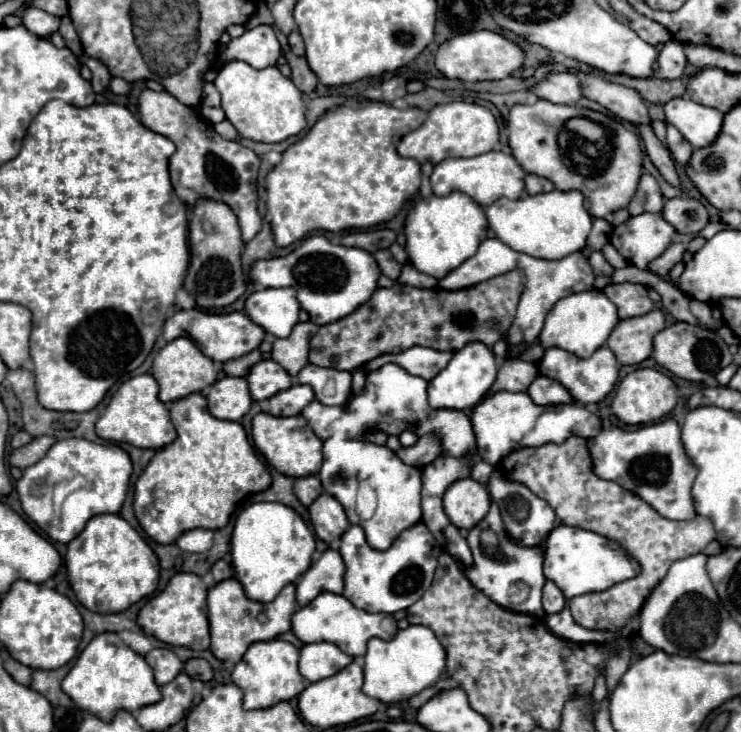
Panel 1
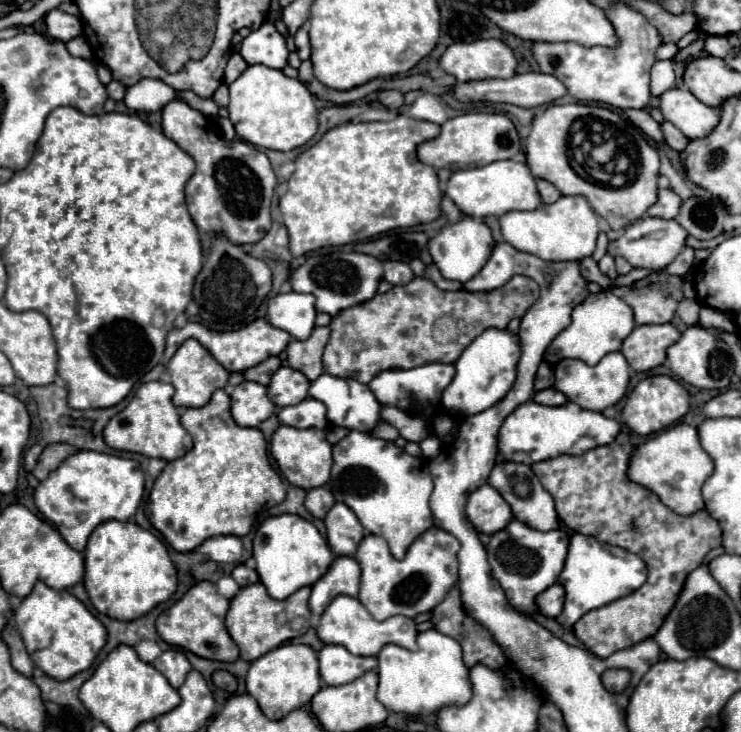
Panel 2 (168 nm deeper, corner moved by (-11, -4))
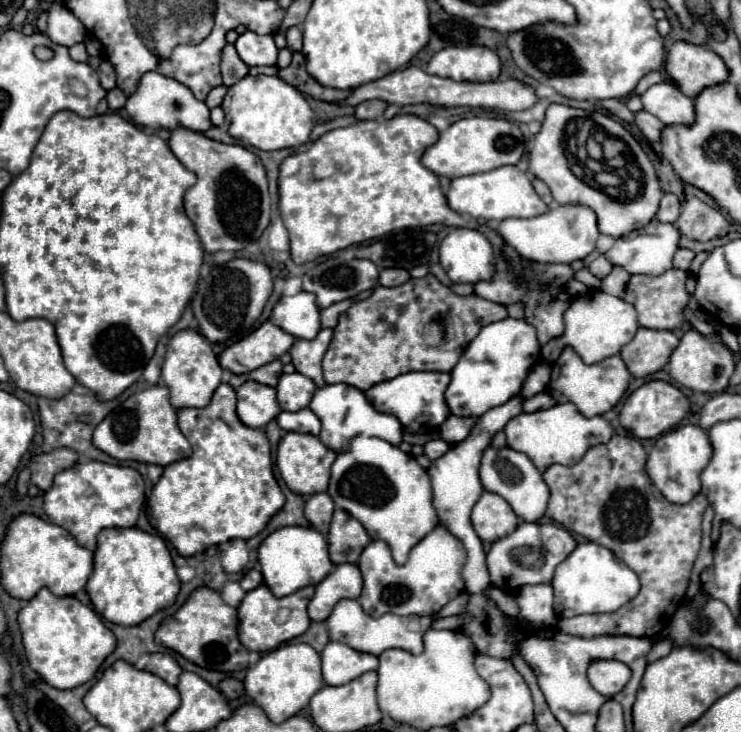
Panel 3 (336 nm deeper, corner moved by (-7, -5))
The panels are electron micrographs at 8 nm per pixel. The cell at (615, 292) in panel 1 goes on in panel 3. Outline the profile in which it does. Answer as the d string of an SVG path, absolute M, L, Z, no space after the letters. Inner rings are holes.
M669 269L659 277L631 275L631 279L627 283L625 301L637 309L639 325L647 327L647 329L667 329L667 331L681 329L685 325L683 311L689 301L685 281L687 281L687 271L681 271L681 269Z

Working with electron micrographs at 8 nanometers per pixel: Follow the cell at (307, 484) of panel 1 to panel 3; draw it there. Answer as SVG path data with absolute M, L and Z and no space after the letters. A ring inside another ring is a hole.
M327 493L311 495L305 501L305 517L323 535L327 535L327 531L329 531L329 523L331 523L333 509L335 509L333 499Z

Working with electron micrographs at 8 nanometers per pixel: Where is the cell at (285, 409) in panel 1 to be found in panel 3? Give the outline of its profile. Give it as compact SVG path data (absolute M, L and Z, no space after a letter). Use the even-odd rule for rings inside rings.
M301 409L295 413L289 411L281 411L277 415L277 423L283 431L293 431L293 433L311 433L311 435L319 435L319 419L311 409Z

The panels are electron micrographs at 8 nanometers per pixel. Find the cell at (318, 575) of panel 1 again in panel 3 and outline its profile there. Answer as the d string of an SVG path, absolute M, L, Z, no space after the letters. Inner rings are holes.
M343 563L337 565L317 587L315 595L309 603L309 617L311 621L325 621L335 603L341 599L357 599L361 595L363 577L357 565Z

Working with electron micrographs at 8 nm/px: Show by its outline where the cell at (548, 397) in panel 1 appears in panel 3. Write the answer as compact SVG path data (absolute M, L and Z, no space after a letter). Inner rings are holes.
M543 391L543 393L537 393L531 399L523 401L523 411L533 413L533 411L541 411L541 409L547 409L547 407L553 407L553 405L555 405L555 401L551 399L551 395Z

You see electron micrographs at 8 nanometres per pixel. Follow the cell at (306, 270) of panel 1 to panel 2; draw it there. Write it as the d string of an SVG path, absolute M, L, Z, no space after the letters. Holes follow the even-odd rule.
M331 252L331 254L309 256L305 264L301 264L289 274L287 282L291 284L293 292L313 294L317 298L315 302L317 312L337 316L341 310L369 302L375 296L381 278L383 278L383 264L375 256L361 252Z

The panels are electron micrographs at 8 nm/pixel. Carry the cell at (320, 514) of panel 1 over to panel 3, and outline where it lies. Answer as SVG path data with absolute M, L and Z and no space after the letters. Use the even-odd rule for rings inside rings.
M335 509L327 541L331 561L335 565L341 565L341 563L357 563L361 551L371 543L371 537L355 517L351 517L341 509Z

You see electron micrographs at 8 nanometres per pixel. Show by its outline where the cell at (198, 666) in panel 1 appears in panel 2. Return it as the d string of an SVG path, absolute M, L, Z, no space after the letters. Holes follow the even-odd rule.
M225 670L213 672L213 684L215 684L217 688L229 692L229 694L233 694L233 692L237 690L237 680L235 680L235 676L229 674L229 672L225 672Z

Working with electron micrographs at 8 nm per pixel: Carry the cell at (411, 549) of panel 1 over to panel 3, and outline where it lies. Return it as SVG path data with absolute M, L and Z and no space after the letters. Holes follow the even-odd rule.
M443 525L435 527L427 537L423 537L409 553L409 561L399 567L389 551L385 541L371 541L363 555L359 557L359 569L363 573L363 595L359 603L371 617L379 617L383 613L397 615L431 615L441 611L451 599L455 599L463 589L461 569L467 561L467 551L463 543Z

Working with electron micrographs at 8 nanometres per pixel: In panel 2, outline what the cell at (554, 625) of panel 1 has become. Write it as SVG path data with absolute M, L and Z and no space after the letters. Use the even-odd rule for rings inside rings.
M571 534L569 538L569 552L565 558L563 572L559 576L559 584L565 588L565 608L555 618L565 630L573 632L575 622L593 608L605 606L617 598L623 598L637 590L647 580L647 566L637 556L631 554L619 546L611 546L605 542L599 542L593 536L585 534Z

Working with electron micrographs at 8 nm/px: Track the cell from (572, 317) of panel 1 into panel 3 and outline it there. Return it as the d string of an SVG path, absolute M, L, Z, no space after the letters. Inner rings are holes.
M591 289L585 295L575 297L563 315L563 321L565 321L563 335L551 339L541 349L541 357L547 363L557 361L563 347L567 347L567 345L575 347L575 351L581 355L581 359L585 363L599 363L611 355L617 355L621 351L621 347L627 345L635 337L635 331L639 329L635 307L631 307L631 303L627 303L619 297L607 295L599 289Z

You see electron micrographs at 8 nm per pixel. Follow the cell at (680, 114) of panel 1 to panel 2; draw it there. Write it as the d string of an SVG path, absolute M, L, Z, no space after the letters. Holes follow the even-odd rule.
M671 88L663 92L661 112L689 140L709 136L719 124L719 108L705 106L685 88Z

